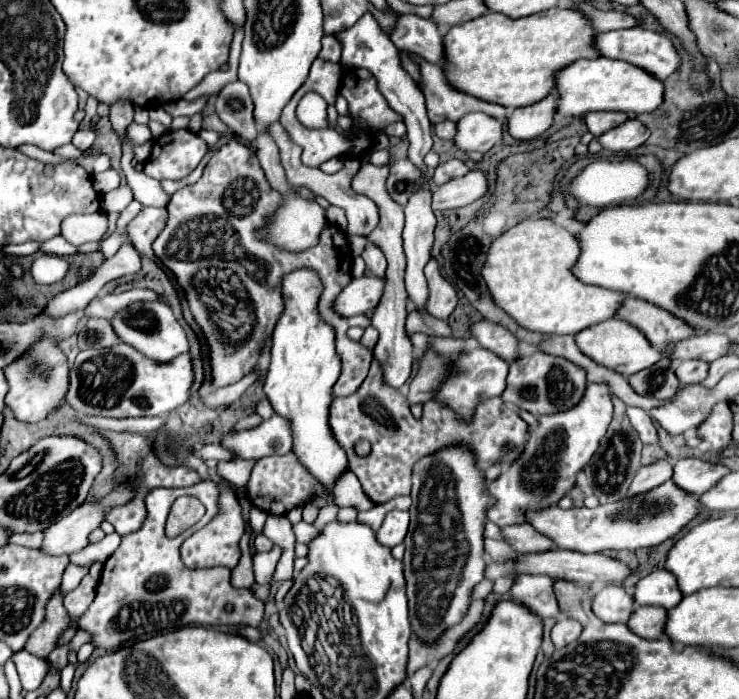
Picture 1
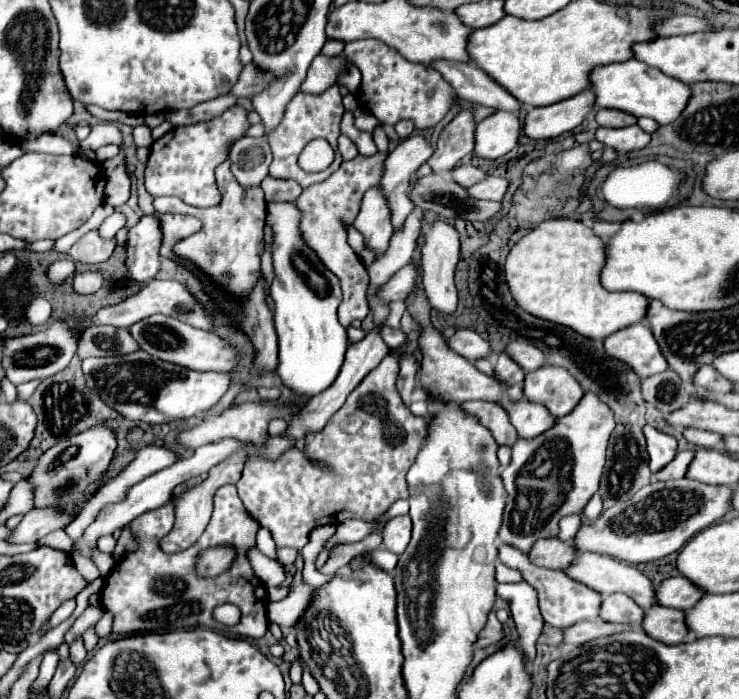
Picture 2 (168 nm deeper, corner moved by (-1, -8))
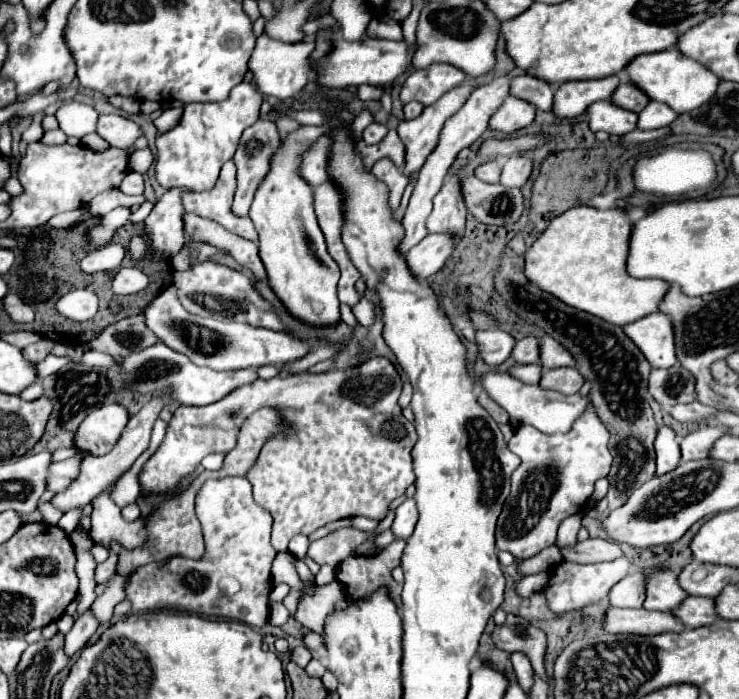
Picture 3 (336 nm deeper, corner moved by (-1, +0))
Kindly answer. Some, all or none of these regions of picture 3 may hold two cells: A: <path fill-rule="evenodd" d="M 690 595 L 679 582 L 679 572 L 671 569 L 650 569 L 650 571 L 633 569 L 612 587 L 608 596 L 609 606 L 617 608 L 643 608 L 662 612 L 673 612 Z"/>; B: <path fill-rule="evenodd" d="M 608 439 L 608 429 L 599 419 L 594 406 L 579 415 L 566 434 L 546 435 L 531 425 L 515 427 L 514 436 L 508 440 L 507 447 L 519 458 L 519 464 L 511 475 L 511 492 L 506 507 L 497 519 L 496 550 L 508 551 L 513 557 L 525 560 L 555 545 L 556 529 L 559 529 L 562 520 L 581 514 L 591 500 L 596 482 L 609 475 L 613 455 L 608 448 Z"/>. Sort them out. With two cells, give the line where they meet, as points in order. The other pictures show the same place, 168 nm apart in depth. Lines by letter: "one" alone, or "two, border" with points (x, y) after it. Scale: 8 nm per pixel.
A: two, border (647, 573), (645, 580), (646, 595), (642, 603), (643, 607)
B: one

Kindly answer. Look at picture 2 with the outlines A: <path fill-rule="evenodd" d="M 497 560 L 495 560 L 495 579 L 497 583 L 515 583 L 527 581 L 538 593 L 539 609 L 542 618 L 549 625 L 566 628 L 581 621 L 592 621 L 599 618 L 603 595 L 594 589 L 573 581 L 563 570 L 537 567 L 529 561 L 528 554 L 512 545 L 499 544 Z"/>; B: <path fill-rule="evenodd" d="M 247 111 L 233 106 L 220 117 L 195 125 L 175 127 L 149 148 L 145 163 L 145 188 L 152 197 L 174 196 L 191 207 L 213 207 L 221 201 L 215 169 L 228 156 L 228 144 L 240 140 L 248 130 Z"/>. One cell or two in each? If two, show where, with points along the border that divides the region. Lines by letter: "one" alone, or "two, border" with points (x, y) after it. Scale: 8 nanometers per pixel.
A: two, border (498, 558), (504, 564), (516, 569), (523, 579)
B: one

